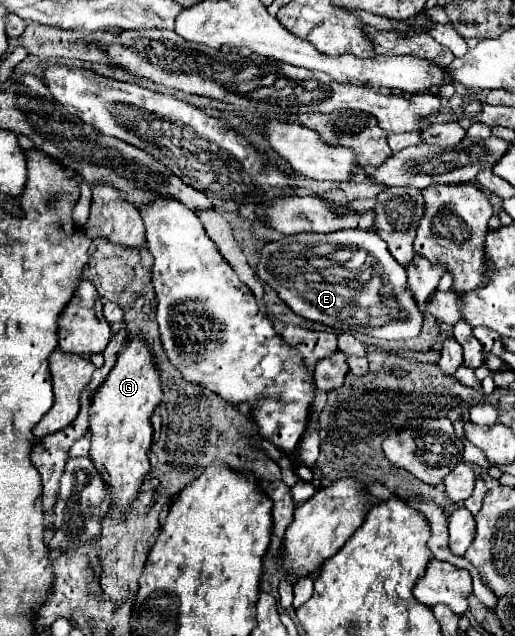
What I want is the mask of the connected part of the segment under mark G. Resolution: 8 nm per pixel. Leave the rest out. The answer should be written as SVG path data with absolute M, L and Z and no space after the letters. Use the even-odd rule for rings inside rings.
M142 336L130 338L90 404L90 458L110 486L112 504L118 508L126 508L130 504L150 468L146 456L154 432L150 416L162 402L162 396L160 370L154 364L150 344L142 340Z

